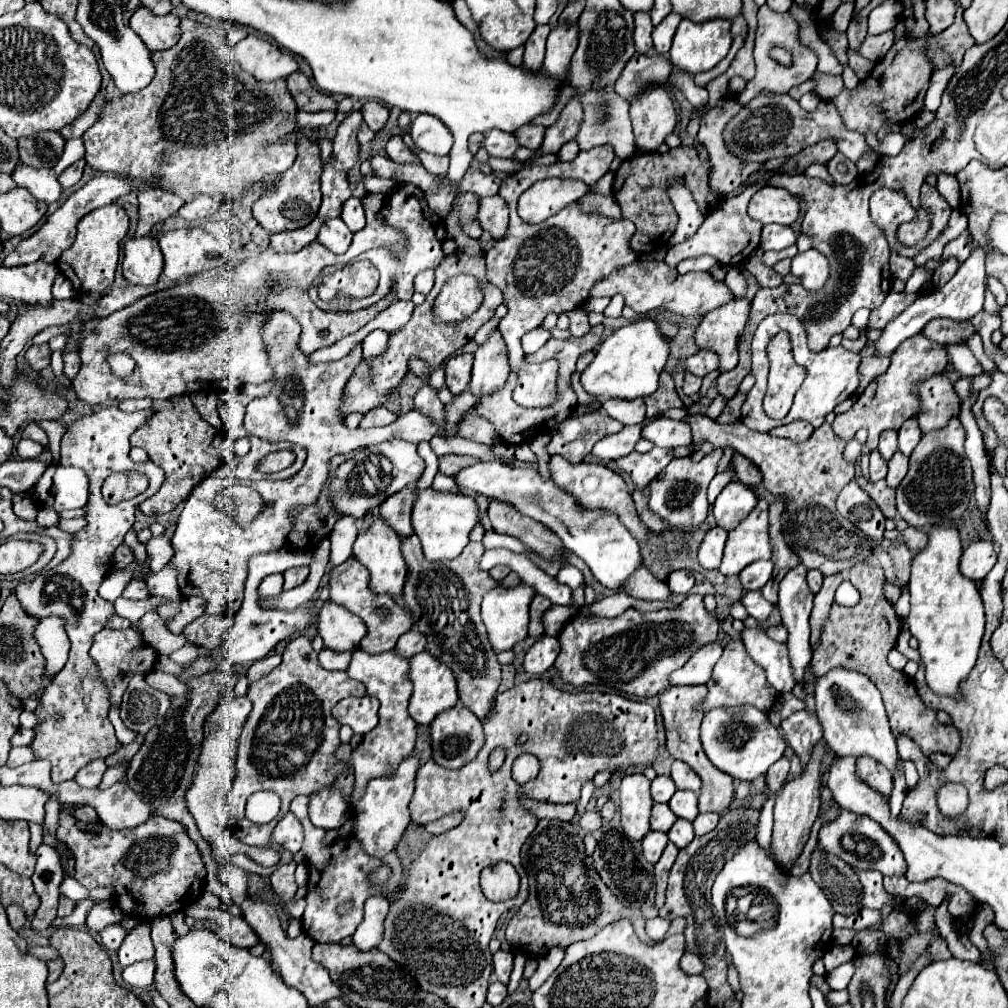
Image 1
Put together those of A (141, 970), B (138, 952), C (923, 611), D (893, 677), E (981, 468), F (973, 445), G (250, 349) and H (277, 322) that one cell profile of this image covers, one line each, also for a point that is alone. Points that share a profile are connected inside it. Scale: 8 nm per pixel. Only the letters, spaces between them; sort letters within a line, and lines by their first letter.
A
B
C
D
E F
G
H

